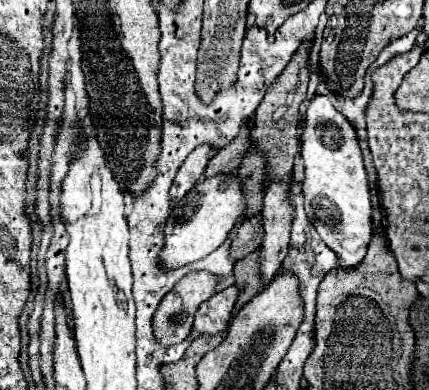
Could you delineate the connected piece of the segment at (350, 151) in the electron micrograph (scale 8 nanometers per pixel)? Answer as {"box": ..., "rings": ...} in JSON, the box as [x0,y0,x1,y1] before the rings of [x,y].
{"box":[302,95,372,267],"rings":[[[326,95],[310,99],[306,109],[306,125],[302,137],[302,157],[306,175],[302,181],[304,207],[312,225],[324,243],[342,261],[340,267],[356,267],[366,255],[372,239],[372,203],[370,185],[364,169],[364,157],[356,127],[334,109]]]}

